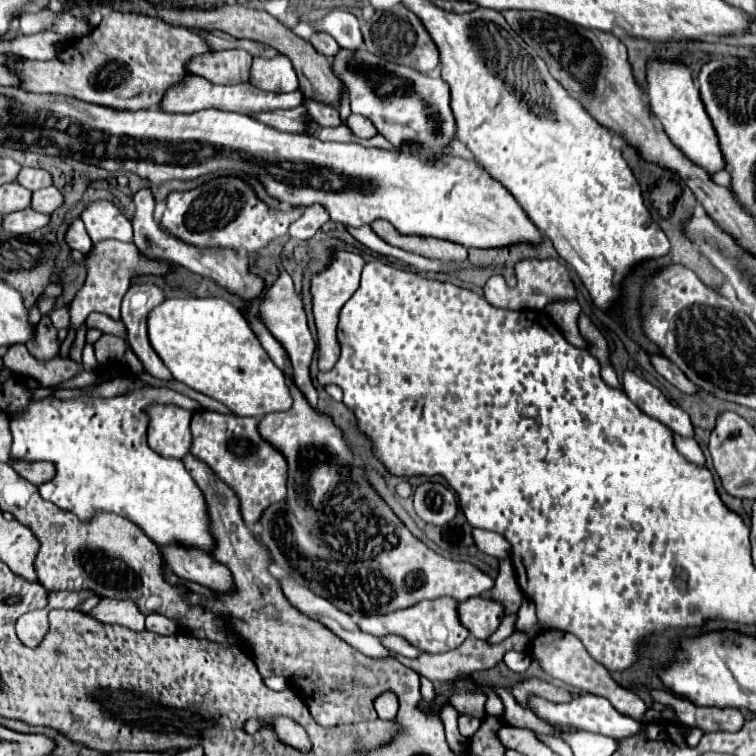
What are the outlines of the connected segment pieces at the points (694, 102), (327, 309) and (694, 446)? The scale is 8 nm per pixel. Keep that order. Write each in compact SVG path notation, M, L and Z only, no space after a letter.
M654 60L654 64L650 64L650 72L646 72L646 76L648 76L650 110L660 120L668 138L692 162L702 166L706 172L724 170L724 158L722 158L722 152L718 146L714 126L704 110L704 104L700 100L700 92L692 82L690 70L680 60Z
M334 250L330 264L322 272L312 276L312 280L310 280L312 314L314 314L314 322L316 322L316 330L318 330L318 338L316 338L316 344L318 344L318 368L322 372L328 372L330 368L334 368L334 364L336 364L336 360L340 356L340 344L336 340L338 312L344 306L344 302L358 288L358 280L360 280L360 272L362 272L364 264L366 262L364 262L364 258L360 254L346 252L346 250Z
M674 434L674 444L678 446L678 450L680 450L680 454L684 458L688 458L694 464L704 464L704 454L702 454L702 450L700 450L700 446L698 446L698 442L694 438Z

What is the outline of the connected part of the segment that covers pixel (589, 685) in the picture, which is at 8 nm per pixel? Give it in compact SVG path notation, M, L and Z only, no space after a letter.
M544 630L538 638L534 638L532 642L532 654L534 658L540 662L540 666L554 678L566 682L568 686L572 688L578 688L578 690L586 690L590 694L596 694L596 696L602 696L606 698L610 704L614 704L614 708L618 708L618 712L634 718L634 720L640 720L646 712L646 704L630 690L618 686L610 672L598 664L588 652L586 648L582 646L582 642L578 638L574 638L572 634L568 632L560 632L560 630Z

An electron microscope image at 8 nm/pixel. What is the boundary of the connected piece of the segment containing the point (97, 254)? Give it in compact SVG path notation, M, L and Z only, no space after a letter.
M102 240L94 244L86 256L84 266L86 266L88 278L84 288L78 290L74 300L68 304L68 312L70 312L68 330L72 328L80 330L80 326L92 312L100 312L110 316L112 320L120 320L120 300L136 276L166 276L174 272L174 266L170 262L150 260L142 256L142 252L138 252L138 248L134 248L132 242L118 242L118 240Z

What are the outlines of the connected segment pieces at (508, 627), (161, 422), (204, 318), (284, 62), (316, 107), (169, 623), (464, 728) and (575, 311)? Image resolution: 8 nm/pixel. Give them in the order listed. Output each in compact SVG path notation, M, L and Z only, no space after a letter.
M506 616L506 618L502 620L500 628L488 638L488 642L490 642L490 644L500 644L504 638L508 638L508 636L514 632L514 620L516 620L516 616Z
M152 406L148 412L148 444L154 452L164 458L176 460L182 460L186 454L190 454L192 412L182 410L178 406Z
M168 298L164 300L164 304L150 310L146 322L148 340L154 352L162 358L164 366L172 372L172 376L192 390L222 402L236 416L262 418L268 412L284 412L292 406L290 392L284 384L284 374L274 366L240 310L224 298Z
M276 56L272 60L254 58L250 82L262 90L276 94L298 90L296 72L286 56Z
M302 100L302 104L308 108L310 116L320 124L320 126L340 126L340 114L336 108L330 108L326 104L318 104L318 100Z
M148 614L146 616L146 630L150 632L156 632L156 634L176 634L176 632L182 632L178 622L172 620L172 618L166 618L164 614Z
M460 716L458 718L458 728L460 728L460 734L466 736L466 738L471 738L472 734L476 732L481 725L481 720L475 718L474 716Z
M568 300L568 302L552 302L550 306L546 306L546 312L560 328L560 332L566 336L566 340L570 340L574 346L578 348L588 348L588 342L580 336L578 332L578 314L580 314L580 305L574 300Z

